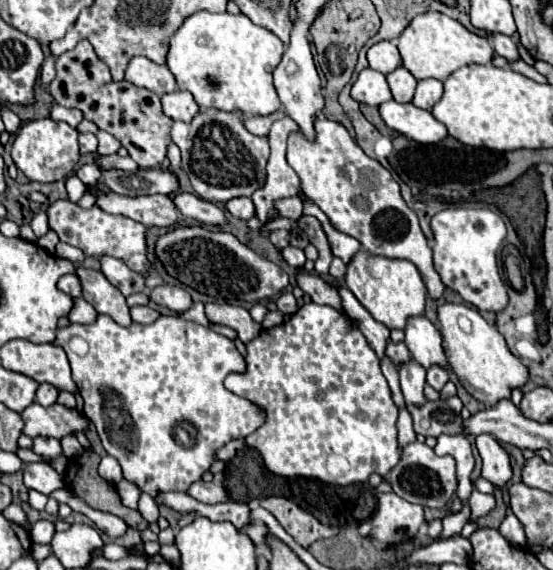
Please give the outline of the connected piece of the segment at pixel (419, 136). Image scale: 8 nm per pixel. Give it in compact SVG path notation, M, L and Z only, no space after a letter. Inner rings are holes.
M387 101L379 105L379 113L385 125L417 143L431 145L439 143L447 137L447 129L443 123L435 121L433 115L425 109L419 109L411 103Z

